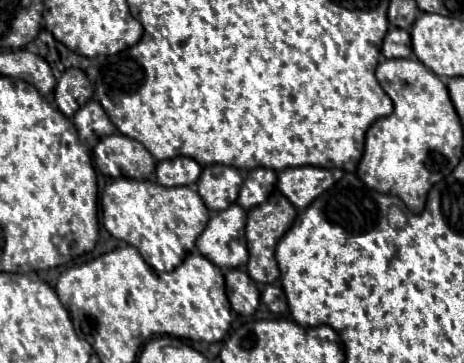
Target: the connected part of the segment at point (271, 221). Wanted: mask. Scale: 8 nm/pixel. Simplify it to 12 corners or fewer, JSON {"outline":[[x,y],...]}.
{"outline":[[282,194],[248,210],[246,268],[252,280],[278,280],[276,242],[296,208]]}

